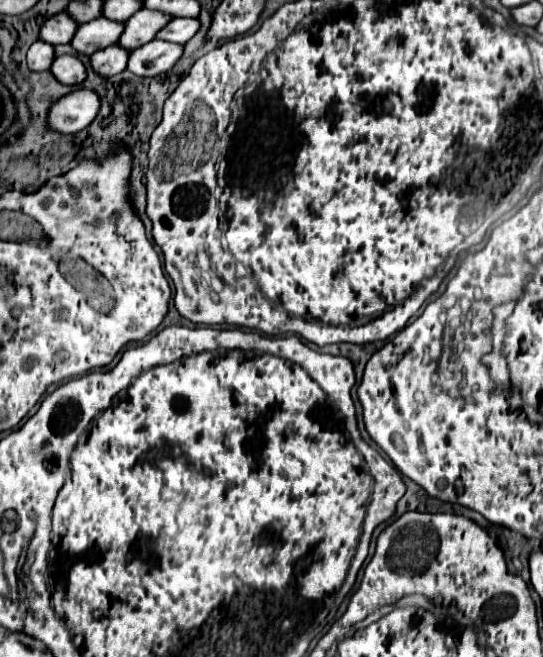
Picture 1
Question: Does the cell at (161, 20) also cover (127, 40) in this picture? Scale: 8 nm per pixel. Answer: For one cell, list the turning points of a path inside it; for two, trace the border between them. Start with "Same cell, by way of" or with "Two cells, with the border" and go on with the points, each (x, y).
Same cell, by way of (144, 29)

